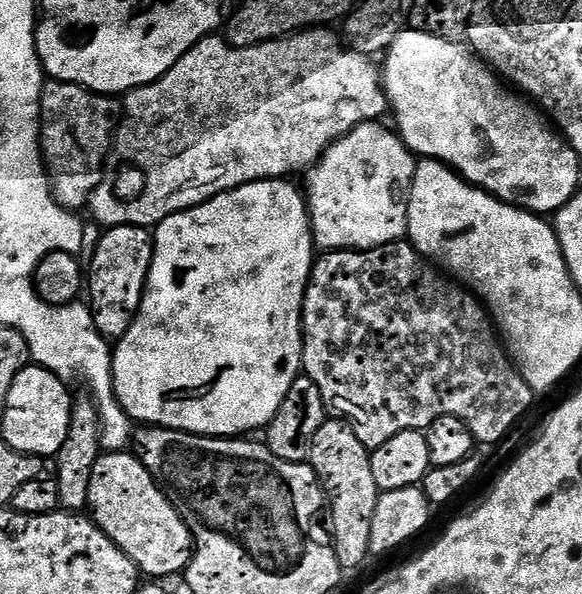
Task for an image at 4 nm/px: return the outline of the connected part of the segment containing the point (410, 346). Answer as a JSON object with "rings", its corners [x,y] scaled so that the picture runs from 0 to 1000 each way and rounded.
{"rings":[[[704,407],[663,409],[632,423],[564,423],[543,434],[534,451],[534,475],[521,502],[521,616],[526,636],[540,641],[552,657],[562,697],[567,704],[588,704],[603,712],[613,739],[631,758],[653,754],[670,736],[691,726],[727,726],[751,709],[751,702],[777,699],[796,705],[813,729],[818,747],[857,746],[885,719],[885,710],[912,685],[916,660],[899,640],[899,630],[885,616],[876,596],[868,589],[847,539],[828,510],[811,492],[777,473],[756,451],[729,436]]]}

